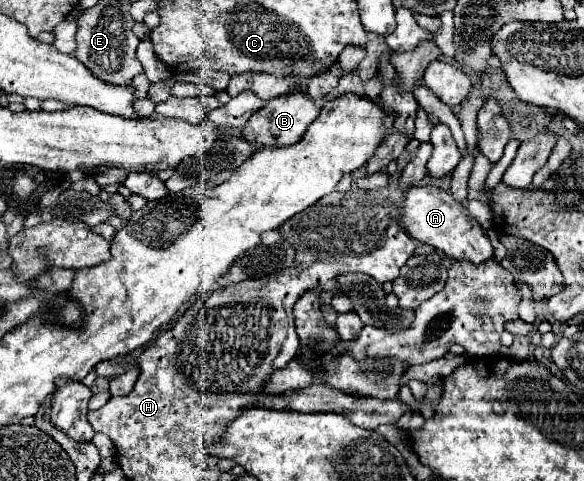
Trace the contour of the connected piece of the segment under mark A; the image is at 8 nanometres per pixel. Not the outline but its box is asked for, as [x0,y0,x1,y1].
[403,186,493,264]

